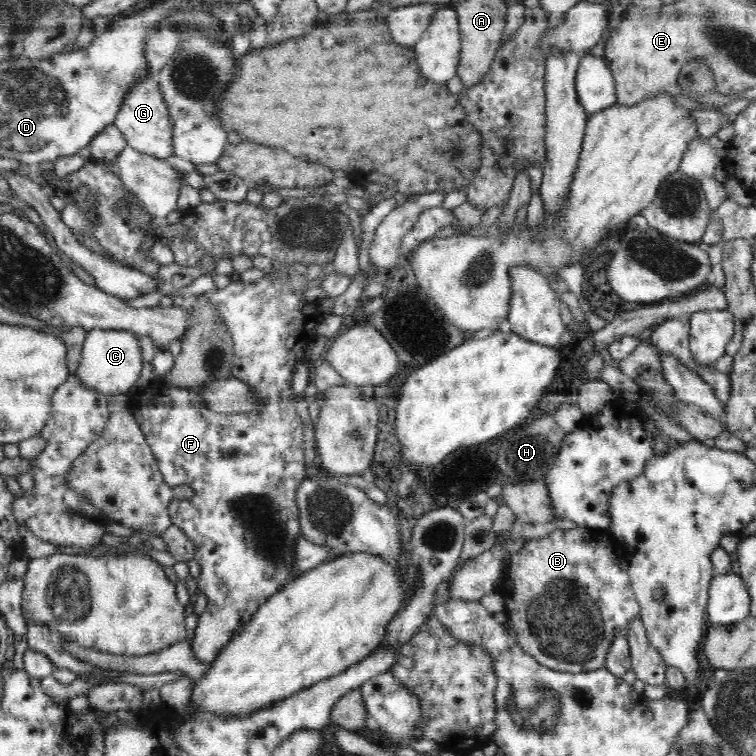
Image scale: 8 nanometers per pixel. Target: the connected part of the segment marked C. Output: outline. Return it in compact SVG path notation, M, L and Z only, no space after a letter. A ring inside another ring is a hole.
M90 330L85 336L79 367L75 375L80 382L102 395L125 395L140 378L144 365L139 337L125 330Z

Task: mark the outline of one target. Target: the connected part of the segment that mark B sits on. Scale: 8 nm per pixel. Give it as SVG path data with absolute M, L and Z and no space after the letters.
M585 527L555 529L544 538L540 538L540 540L526 541L523 550L506 562L506 569L501 578L501 583L496 588L496 592L502 595L504 599L504 611L507 613L507 618L512 624L512 630L516 633L516 643L524 649L526 654L533 656L542 666L557 670L558 672L578 673L598 670L604 667L605 658L614 636L618 633L627 636L629 622L636 617L640 617L639 612L641 608L636 600L635 592L627 573L630 553L631 551L623 542L620 542L616 537L611 537L610 530L593 531Z

